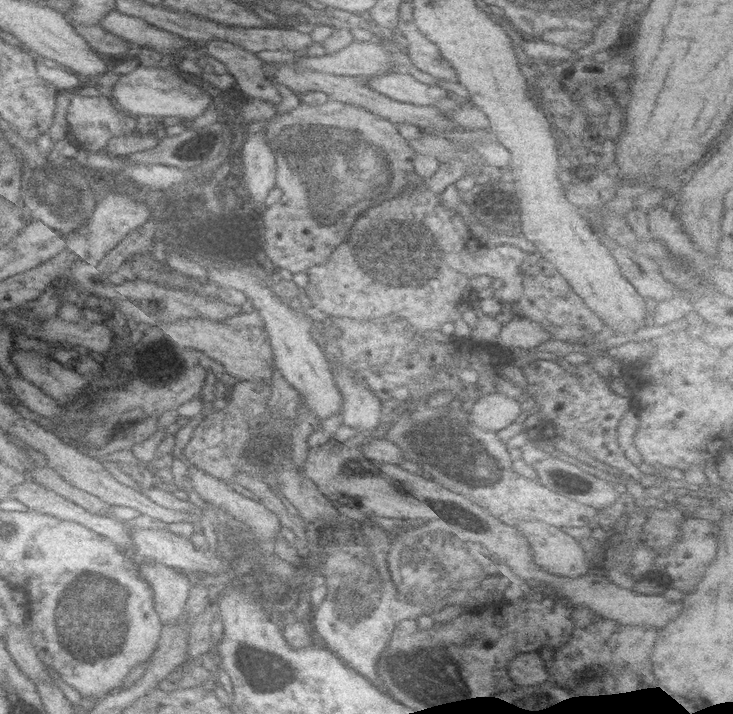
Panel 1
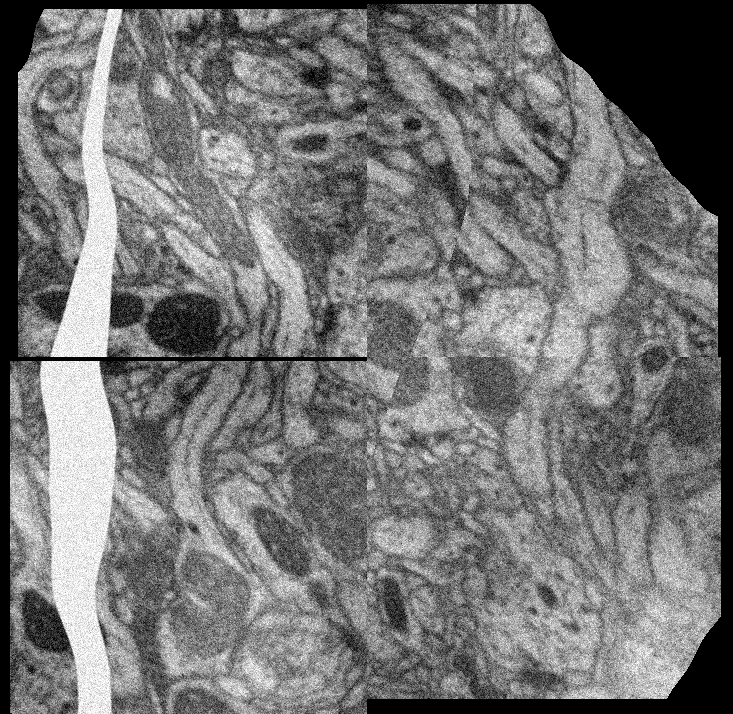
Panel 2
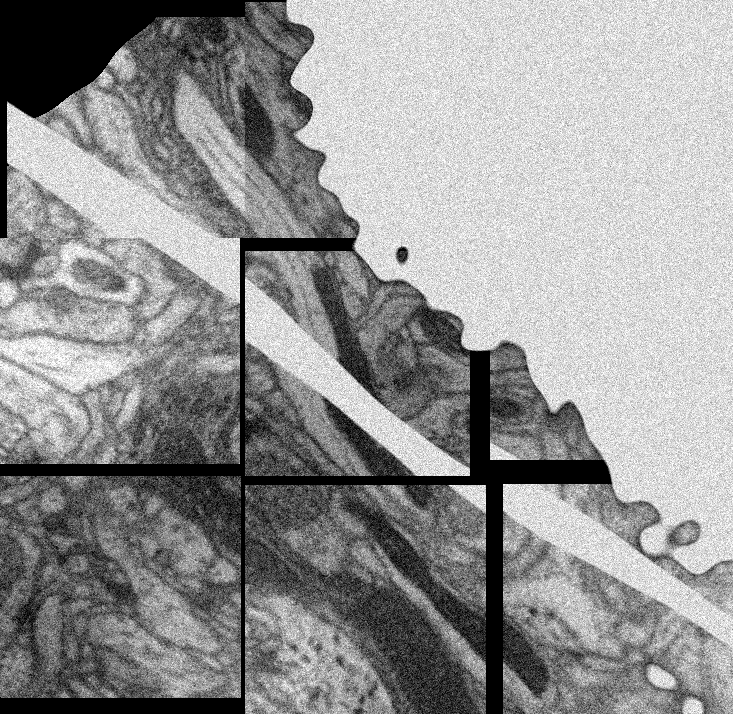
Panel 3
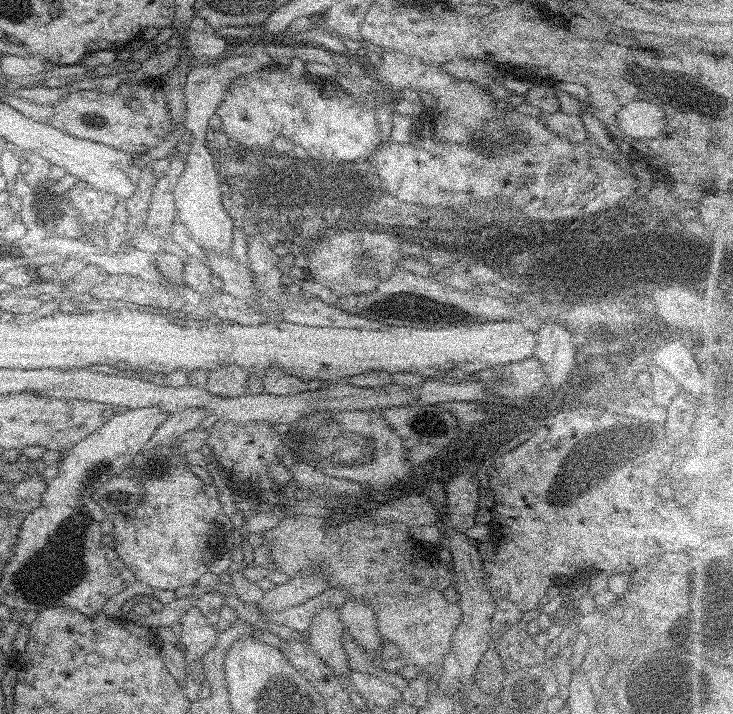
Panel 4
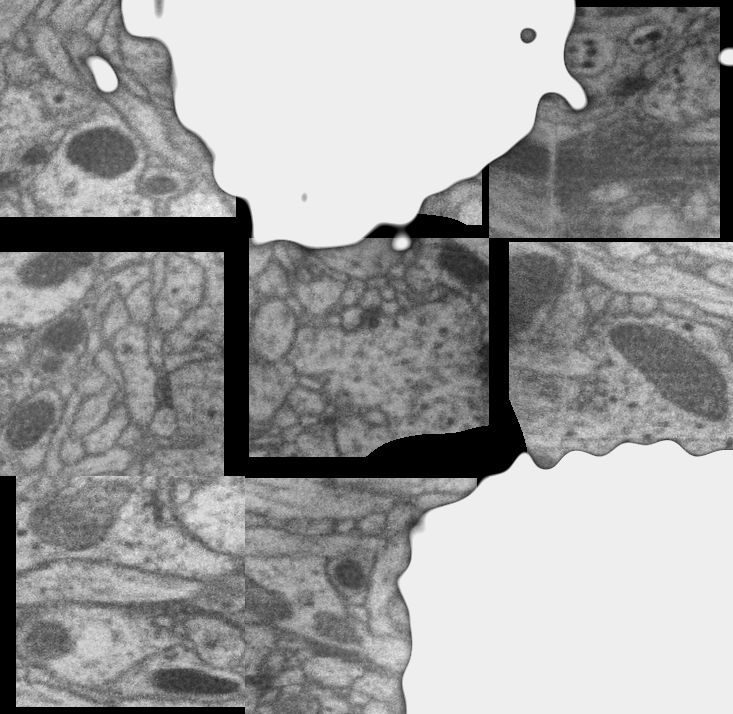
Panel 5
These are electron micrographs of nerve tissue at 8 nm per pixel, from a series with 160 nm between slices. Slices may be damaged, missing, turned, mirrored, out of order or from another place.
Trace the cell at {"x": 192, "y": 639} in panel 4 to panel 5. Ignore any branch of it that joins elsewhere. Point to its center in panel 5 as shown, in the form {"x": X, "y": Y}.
{"x": 319, "y": 297}

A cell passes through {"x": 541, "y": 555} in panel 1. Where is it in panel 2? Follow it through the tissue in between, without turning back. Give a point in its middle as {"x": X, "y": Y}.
{"x": 364, "y": 615}

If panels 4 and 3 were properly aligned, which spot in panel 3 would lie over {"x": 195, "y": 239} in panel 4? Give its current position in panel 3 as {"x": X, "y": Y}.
{"x": 182, "y": 361}

